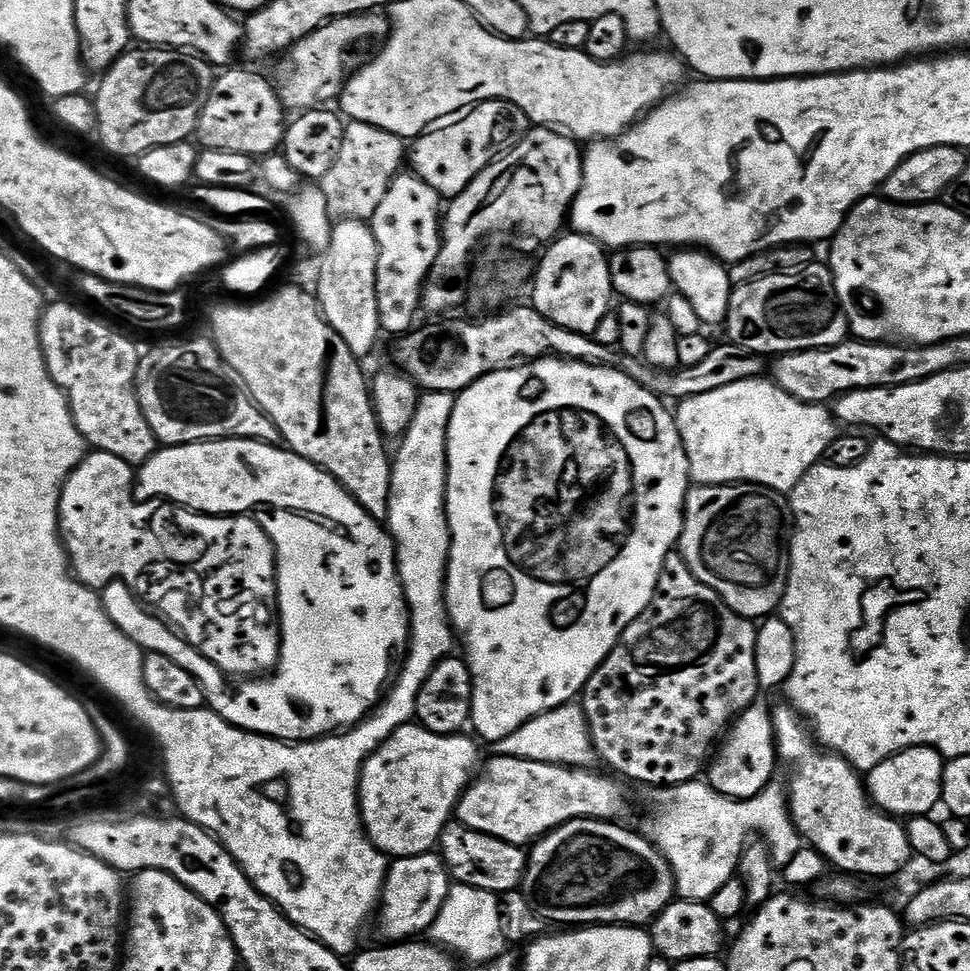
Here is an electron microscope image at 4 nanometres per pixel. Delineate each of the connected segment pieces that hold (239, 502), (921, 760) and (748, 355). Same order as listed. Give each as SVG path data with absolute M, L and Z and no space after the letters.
M207 440L201 444L174 444L161 447L147 462L139 465L134 476L134 492L141 501L163 498L167 503L189 508L192 512L202 512L206 516L254 514L254 519L262 525L268 537L271 538L272 550L276 553L276 574L279 584L278 612L281 617L292 616L292 652L281 651L280 661L276 663L274 671L263 678L244 678L239 682L230 682L229 677L222 674L218 666L214 666L214 662L201 656L197 648L192 647L183 636L177 634L173 629L172 633L154 613L147 612L136 601L137 593L129 585L123 582L113 582L102 589L99 598L110 622L114 622L114 626L118 626L118 630L122 630L122 634L126 634L126 638L130 638L130 642L134 642L145 653L166 654L166 658L178 662L178 666L182 666L182 670L190 670L190 674L194 674L194 678L202 686L207 707L211 708L213 712L217 712L223 720L230 722L243 732L255 732L258 736L270 736L274 740L285 742L321 740L323 736L331 736L341 730L351 728L353 724L359 724L380 703L398 665L406 656L408 639L412 636L408 603L404 597L404 583L400 581L400 575L396 569L396 544L387 527L381 521L374 519L329 472L322 470L314 462L302 458L298 453L284 446L264 444L261 440Z
M907 748L890 758L886 758L874 770L866 773L866 787L869 797L881 812L887 812L893 818L911 818L914 816L932 816L935 808L941 807L942 774L946 760L933 748Z
M723 343L713 346L710 354L706 354L706 359L703 362L698 362L698 366L665 370L652 368L640 358L628 358L623 361L625 364L622 364L622 370L627 376L634 378L634 382L638 382L643 388L649 388L654 395L668 402L679 402L688 396L697 396L698 394L710 394L710 390L718 390L722 386L734 386L734 382L755 380L765 375L765 357L755 352L747 352L737 344Z

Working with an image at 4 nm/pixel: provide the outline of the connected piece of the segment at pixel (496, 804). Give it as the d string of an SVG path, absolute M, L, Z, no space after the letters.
M493 756L456 804L455 819L470 826L470 830L502 838L502 842L528 846L571 820L616 822L628 812L625 785L611 775L599 776L588 768L570 768L567 764Z

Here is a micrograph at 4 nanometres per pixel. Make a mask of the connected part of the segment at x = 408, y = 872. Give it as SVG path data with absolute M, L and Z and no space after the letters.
M435 851L393 859L388 865L388 877L384 879L384 892L378 905L378 920L380 916L380 932L384 935L383 939L388 942L408 942L419 937L416 936L419 932L427 933L432 927L434 918L438 918L449 891L448 867L444 864L444 857Z

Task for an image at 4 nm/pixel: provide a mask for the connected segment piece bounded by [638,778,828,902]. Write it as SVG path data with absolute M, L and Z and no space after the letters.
M700 778L657 791L655 795L656 805L653 806L652 812L645 814L644 821L638 825L638 831L664 855L671 866L676 879L676 896L681 900L711 901L712 896L718 894L718 890L722 890L722 886L726 886L726 882L730 882L737 875L740 856L756 837L762 838L763 843L767 844L773 865L777 869L786 867L784 876L782 872L782 880L786 883L806 886L814 881L821 881L827 875L828 863L820 852L810 846L804 846L804 849L800 850L802 837L796 829L796 823L792 821L792 813L788 811L788 793L783 783L767 784L757 796L749 800L732 801L730 797L715 792L711 784Z

